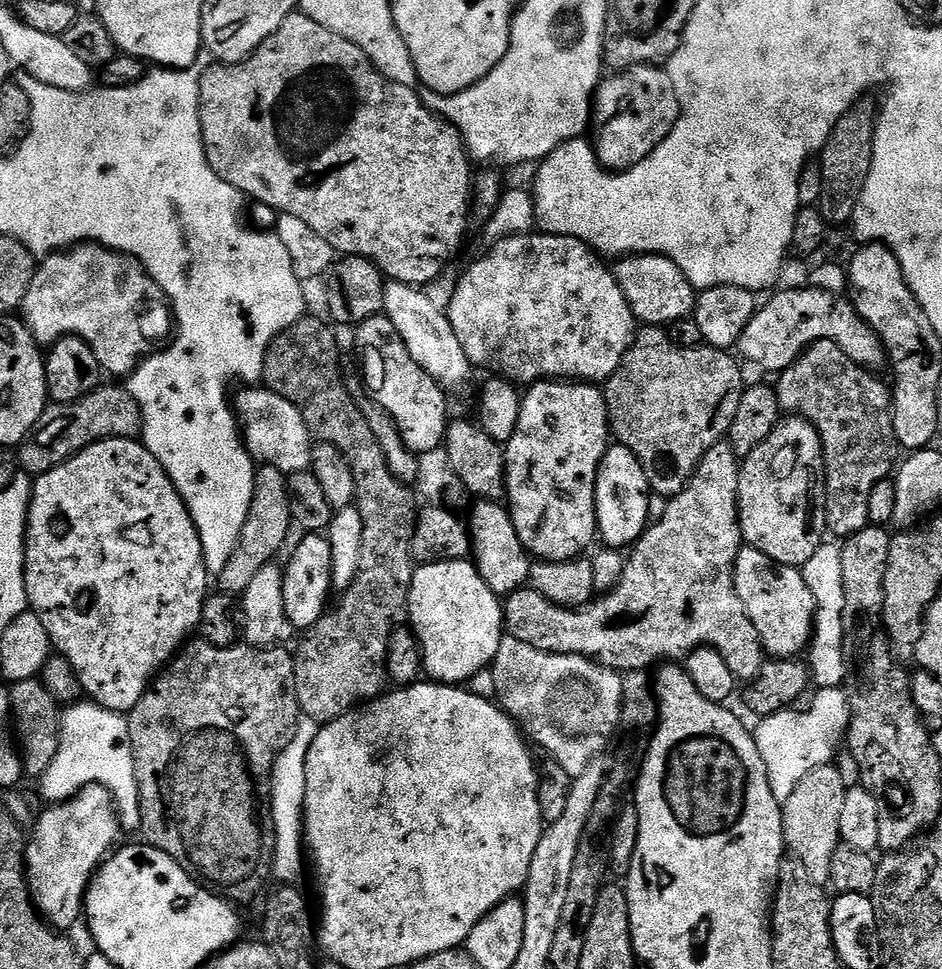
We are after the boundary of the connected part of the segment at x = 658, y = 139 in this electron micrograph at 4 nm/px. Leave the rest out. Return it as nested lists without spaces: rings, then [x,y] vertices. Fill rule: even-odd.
[[[640,64],[612,74],[597,87],[590,120],[600,129],[594,135],[596,157],[609,170],[632,168],[647,158],[674,130],[680,117],[680,103],[663,67]]]

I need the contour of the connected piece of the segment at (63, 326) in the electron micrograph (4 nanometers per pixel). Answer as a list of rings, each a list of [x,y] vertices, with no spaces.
[[[81,242],[73,247],[51,253],[39,261],[33,281],[22,305],[22,319],[36,343],[51,346],[63,336],[82,338],[94,350],[101,369],[112,376],[127,378],[136,370],[137,364],[145,359],[149,351],[148,340],[164,336],[174,324],[174,317],[166,303],[163,290],[153,276],[148,275],[139,260],[103,248],[95,242]]]

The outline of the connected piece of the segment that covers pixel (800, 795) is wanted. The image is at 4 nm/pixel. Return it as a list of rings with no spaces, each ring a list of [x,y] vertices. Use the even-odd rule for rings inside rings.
[[[836,766],[819,768],[806,774],[806,778],[798,782],[794,794],[790,794],[790,798],[782,804],[787,851],[794,854],[802,866],[806,866],[806,874],[810,874],[810,878],[814,878],[814,882],[821,886],[830,881],[830,858],[834,858],[834,850],[842,843],[840,823],[845,791],[846,787]]]

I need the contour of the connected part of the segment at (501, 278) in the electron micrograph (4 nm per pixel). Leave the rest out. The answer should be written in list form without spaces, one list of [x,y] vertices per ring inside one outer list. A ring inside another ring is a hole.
[[[525,234],[522,236],[507,236],[505,240],[495,241],[492,248],[477,264],[472,264],[464,272],[464,277],[456,284],[452,292],[452,301],[446,304],[446,315],[452,324],[458,342],[464,345],[464,353],[469,364],[477,369],[485,368],[488,374],[495,374],[517,385],[531,386],[545,378],[555,378],[569,382],[606,382],[618,370],[622,358],[628,348],[636,340],[638,321],[630,310],[630,302],[626,302],[626,294],[616,281],[616,273],[611,267],[603,264],[605,261],[593,253],[588,245],[578,238],[569,236],[549,236],[547,234]]]

